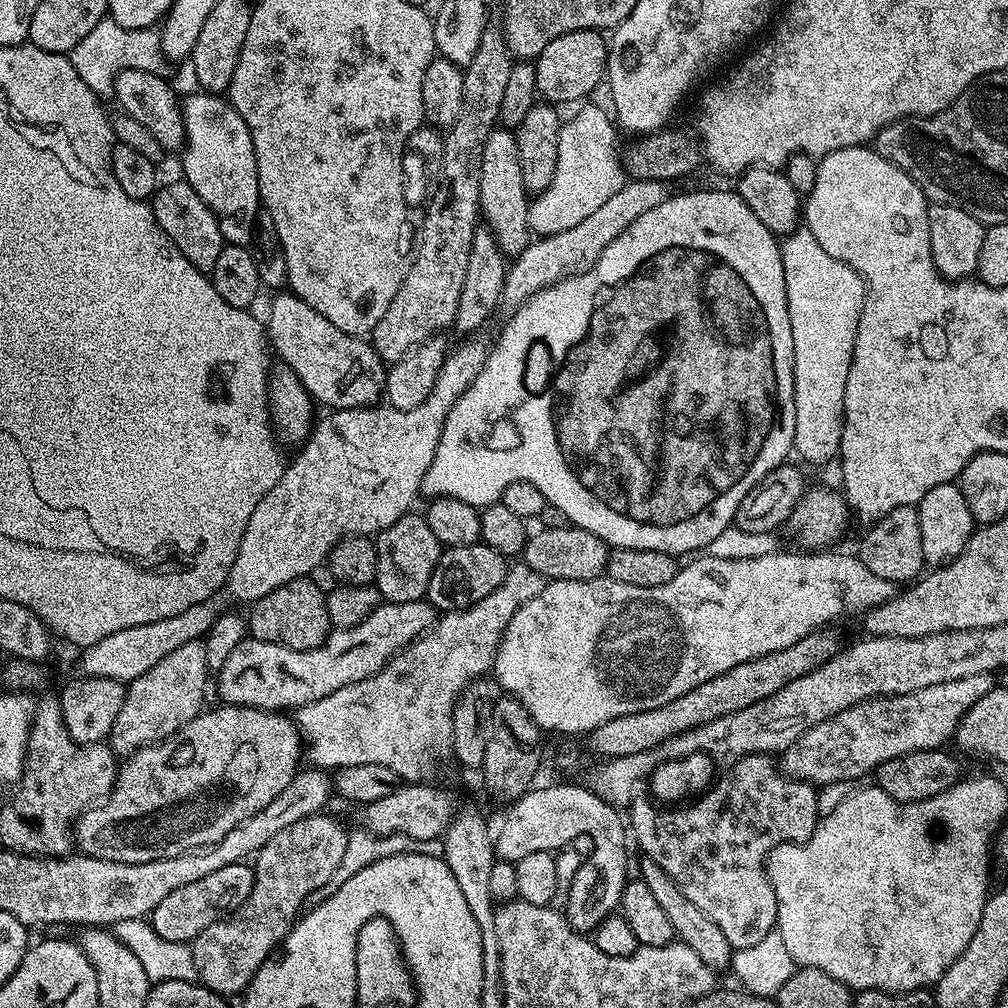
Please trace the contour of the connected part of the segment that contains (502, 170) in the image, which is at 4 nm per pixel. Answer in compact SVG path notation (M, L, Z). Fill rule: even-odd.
M493 128L482 146L482 178L480 179L480 215L492 231L505 257L515 258L526 250L530 242L528 205L530 194L522 182L522 161L518 159L518 142L513 129Z

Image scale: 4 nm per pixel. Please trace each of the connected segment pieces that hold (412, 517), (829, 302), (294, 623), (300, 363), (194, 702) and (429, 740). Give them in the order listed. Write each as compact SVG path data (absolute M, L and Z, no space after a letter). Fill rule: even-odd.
M409 514L398 518L394 526L378 533L374 543L376 545L374 587L380 592L381 601L393 604L425 599L430 586L430 574L434 574L434 566L438 566L442 546L438 538L434 538L434 530L430 530L423 515Z
M807 226L783 237L782 270L786 274L786 298L790 330L794 334L794 438L795 455L828 460L837 455L844 429L846 374L854 354L858 318L862 314L864 277L849 264L830 258Z
M305 578L286 582L286 586L278 586L278 590L270 590L266 598L258 598L255 604L247 609L246 628L251 639L281 644L299 652L322 647L330 631L324 601L326 592L314 581L315 579Z
M280 290L275 293L276 296L272 300L272 305L268 308L268 320L266 319L266 340L270 345L271 351L280 355L280 362L283 367L288 368L302 382L302 386L312 397L317 405L325 404L325 409L339 410L341 408L366 408L377 403L376 400L383 392L386 392L386 364L380 359L379 354L373 350L371 343L367 339L359 336L351 336L342 330L338 330L338 326L334 326L334 322L326 322L326 318L322 318L322 314L318 314L318 310L314 310L314 306L306 306L306 302L302 302L302 298L298 298L290 290Z
M203 639L178 646L178 650L162 658L162 662L151 670L146 670L142 678L127 685L122 710L118 710L118 718L114 718L110 737L110 747L117 757L127 758L139 748L159 744L169 736L175 736L186 722L200 715L205 707L204 691L210 688L208 655L204 646Z
M516 563L509 567L506 578L502 578L502 586L498 586L498 590L494 590L494 594L486 594L486 598L482 598L482 602L478 602L473 608L467 608L461 612L443 613L424 635L418 637L413 644L406 645L393 660L388 661L388 664L378 674L374 674L362 682L342 686L342 690L334 690L334 694L326 694L326 698L322 698L318 702L310 702L298 709L294 716L294 723L300 729L300 735L306 745L307 763L321 770L335 770L346 766L373 764L374 766L386 766L389 770L394 770L394 774L398 774L401 781L409 784L435 781L436 771L440 768L440 759L444 755L447 757L452 750L452 731L454 730L454 708L456 704L472 681L487 677L493 671L496 662L496 651L502 642L506 626L510 626L510 618L514 618L514 614L518 614L518 610L522 606L526 606L526 602L530 602L530 598L538 598L538 594L542 594L544 589L546 579L542 574L536 573L526 563Z

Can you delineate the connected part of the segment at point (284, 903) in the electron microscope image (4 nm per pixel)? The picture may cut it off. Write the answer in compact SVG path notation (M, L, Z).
M328 815L302 818L302 822L286 826L286 830L294 834L294 840L288 842L288 846L284 846L284 842L270 842L280 850L280 884L274 892L262 896L260 888L252 888L256 894L250 896L250 902L243 903L237 912L206 926L198 938L190 941L196 980L211 992L225 998L239 997L268 957L284 943L310 894L326 886L334 870L338 870L338 862L342 862L342 853L346 851L349 829Z

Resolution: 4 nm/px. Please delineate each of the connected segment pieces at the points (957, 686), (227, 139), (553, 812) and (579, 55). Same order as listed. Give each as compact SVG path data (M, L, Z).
M993 673L970 674L970 678L958 678L954 682L938 682L938 686L926 686L926 690L914 690L914 694L898 694L882 696L875 700L864 700L861 704L850 706L850 710L842 710L842 714L834 714L826 722L818 722L806 734L802 734L783 754L778 763L781 772L794 780L805 780L813 786L823 786L834 782L860 782L864 775L875 773L882 762L890 762L890 758L898 758L911 752L931 752L953 739L956 727L962 718L981 698L986 698L994 687Z
M196 90L193 96L184 96L182 100L185 134L182 157L184 156L183 179L210 206L225 241L230 244L247 245L257 223L256 215L261 215L260 191L258 190L258 162L254 158L254 142L246 122L234 110L234 106L223 95Z
M552 784L540 787L529 789L509 807L511 809L494 838L496 857L508 863L521 861L530 852L539 851L538 842L542 841L544 836L552 835L554 826L567 826L570 832L590 834L595 841L594 854L585 857L576 872L564 913L568 917L568 923L577 932L591 933L619 907L622 892L630 878L630 834L627 825L625 821L624 824L622 822L619 814L621 811L587 785Z
M587 28L586 30L574 30L570 34L562 34L558 38L554 38L554 42L550 42L550 46L546 46L546 50L542 50L542 54L538 54L535 58L535 66L536 66L536 90L541 101L547 102L553 106L561 106L560 104L572 104L575 105L577 102L583 101L585 98L583 96L588 96L592 91L595 90L596 87L601 87L602 81L605 79L606 73L608 71L608 40L605 39L597 29L595 28Z

